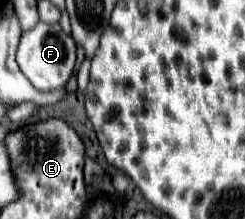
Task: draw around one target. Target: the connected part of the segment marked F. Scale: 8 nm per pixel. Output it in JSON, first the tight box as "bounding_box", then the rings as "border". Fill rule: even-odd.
{"bounding_box":[18,23,76,91],"border":[[[38,23],[34,29],[26,31],[22,35],[20,47],[18,47],[18,67],[20,71],[28,77],[28,81],[38,89],[38,91],[52,91],[58,87],[64,87],[70,75],[74,73],[74,63],[76,63],[76,43],[70,35],[66,35],[58,23]]]}

